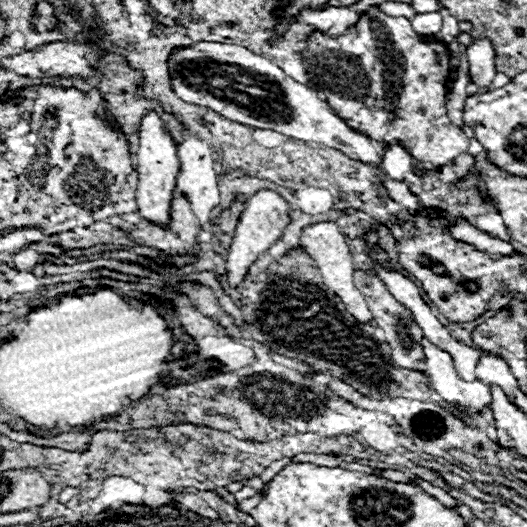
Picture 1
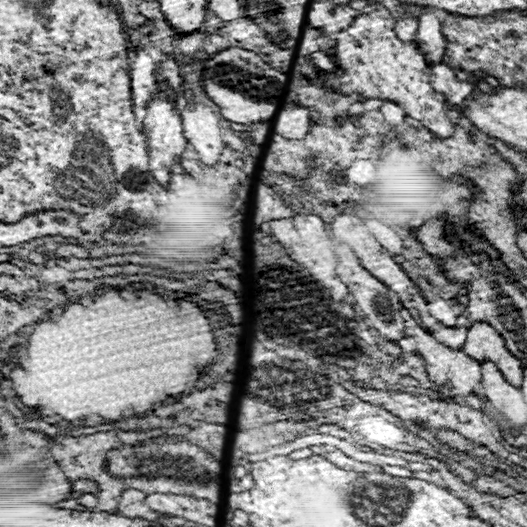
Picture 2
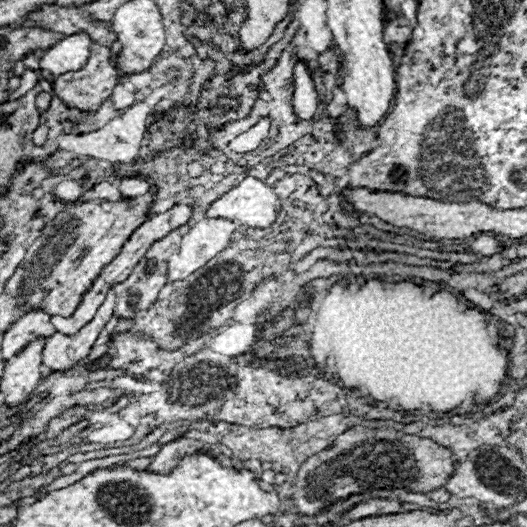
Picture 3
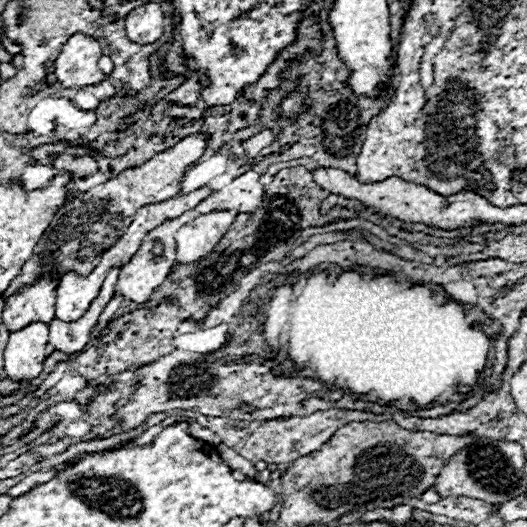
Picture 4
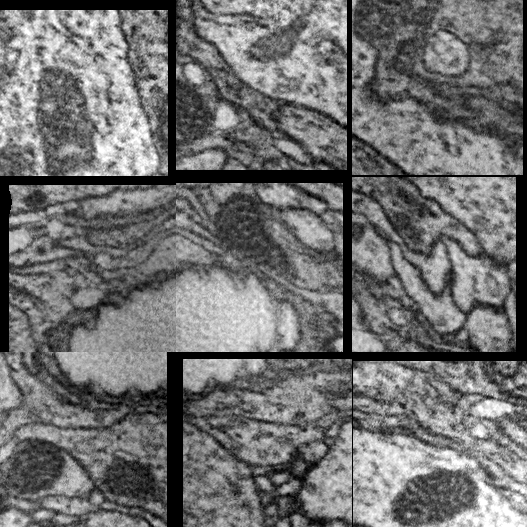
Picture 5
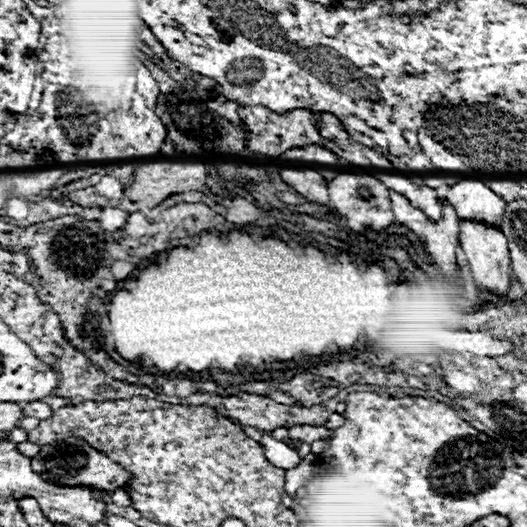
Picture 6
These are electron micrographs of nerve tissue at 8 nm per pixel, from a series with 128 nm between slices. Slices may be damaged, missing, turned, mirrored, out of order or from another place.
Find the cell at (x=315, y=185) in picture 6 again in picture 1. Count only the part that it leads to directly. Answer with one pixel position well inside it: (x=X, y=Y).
(x=326, y=244)

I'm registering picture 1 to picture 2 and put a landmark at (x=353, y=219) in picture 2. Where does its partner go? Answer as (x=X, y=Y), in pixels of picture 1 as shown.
(x=368, y=223)

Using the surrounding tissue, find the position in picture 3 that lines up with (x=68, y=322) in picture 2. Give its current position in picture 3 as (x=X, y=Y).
(x=472, y=319)

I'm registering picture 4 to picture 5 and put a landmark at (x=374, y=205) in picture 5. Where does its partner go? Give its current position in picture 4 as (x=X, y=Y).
(x=141, y=204)

